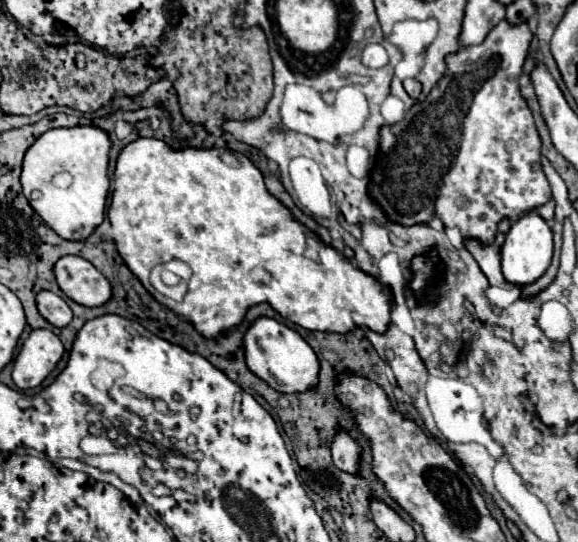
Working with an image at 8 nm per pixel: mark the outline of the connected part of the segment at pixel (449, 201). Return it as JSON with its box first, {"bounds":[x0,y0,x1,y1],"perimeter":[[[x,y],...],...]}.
{"bounds":[369,20,551,242],"perimeter":[[[501,20],[493,30],[491,34],[487,34],[487,38],[483,40],[483,44],[479,46],[467,46],[455,54],[451,54],[451,58],[447,58],[447,72],[449,72],[449,78],[447,74],[439,80],[437,88],[431,90],[431,94],[423,100],[423,102],[417,102],[409,112],[407,116],[397,122],[397,124],[391,124],[391,126],[385,126],[381,128],[381,154],[377,154],[377,160],[375,160],[375,166],[371,170],[371,180],[369,180],[369,192],[371,196],[379,202],[379,206],[385,210],[385,214],[393,220],[393,222],[399,222],[403,226],[413,226],[413,224],[423,224],[423,222],[429,222],[433,216],[441,218],[445,228],[449,226],[459,226],[463,236],[475,236],[479,238],[481,242],[491,242],[495,238],[495,232],[497,232],[497,224],[501,218],[511,218],[511,222],[515,222],[519,218],[519,214],[523,212],[529,212],[541,204],[545,204],[549,198],[551,198],[551,188],[549,188],[549,182],[541,170],[541,140],[539,140],[539,134],[537,134],[537,128],[535,128],[535,122],[533,122],[533,114],[527,106],[527,102],[523,100],[523,96],[519,94],[519,76],[521,76],[521,70],[523,70],[523,64],[525,64],[525,58],[527,58],[527,52],[529,52],[529,46],[531,46],[531,40],[533,40],[533,34],[531,34],[531,28],[527,22],[519,22],[519,24],[509,24],[507,20]]]}

